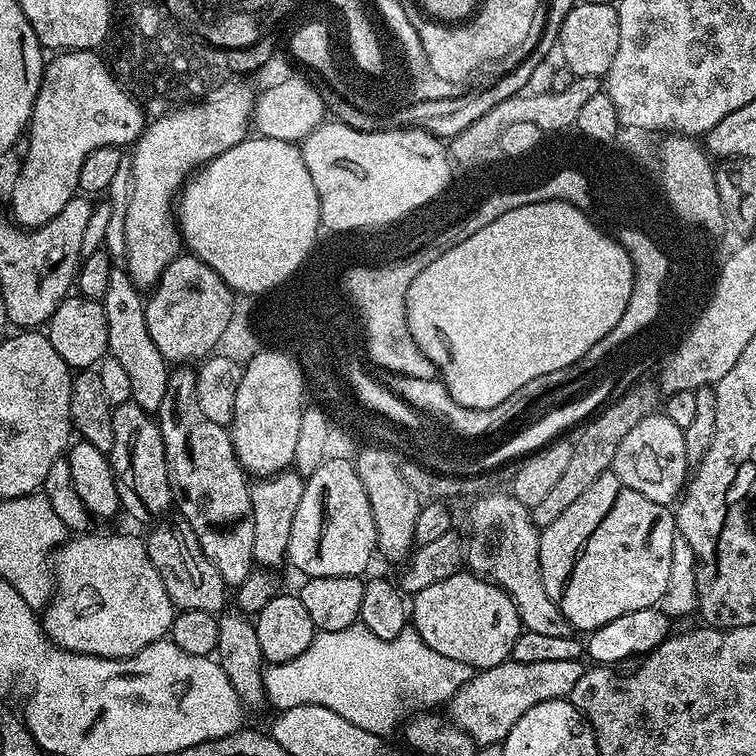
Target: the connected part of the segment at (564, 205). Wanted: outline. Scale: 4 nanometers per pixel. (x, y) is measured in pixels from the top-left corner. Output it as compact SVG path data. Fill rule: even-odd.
M564 200L540 201L518 206L516 210L502 214L502 218L495 219L490 226L482 226L478 234L470 234L466 242L459 243L440 258L434 258L434 262L430 262L430 266L426 266L426 270L422 270L418 278L414 278L405 298L409 330L413 334L414 342L421 348L422 354L436 365L439 379L444 382L449 394L462 406L474 408L498 406L532 378L539 378L542 374L562 370L563 367L578 362L599 339L606 338L606 334L618 325L618 320L624 314L630 300L631 290L634 289L635 266L632 265L630 254L616 237L607 231L604 233L587 214L583 207Z

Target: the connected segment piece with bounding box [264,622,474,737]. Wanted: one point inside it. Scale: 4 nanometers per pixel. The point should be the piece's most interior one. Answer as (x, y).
(373, 682)

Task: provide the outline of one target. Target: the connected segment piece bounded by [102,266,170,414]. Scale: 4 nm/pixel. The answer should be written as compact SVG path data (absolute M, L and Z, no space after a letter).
M113 266L110 270L110 283L106 285L102 303L106 310L108 351L111 359L117 360L130 377L131 403L156 414L166 396L170 365L162 358L158 346L154 346L154 338L150 338L146 330L145 297L123 267Z

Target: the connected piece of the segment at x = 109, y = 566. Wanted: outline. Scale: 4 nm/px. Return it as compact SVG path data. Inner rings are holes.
M76 534L64 541L54 553L54 591L42 612L44 635L52 643L79 656L101 656L121 660L138 654L146 646L171 633L174 609L150 562L148 545L136 536L92 536Z

